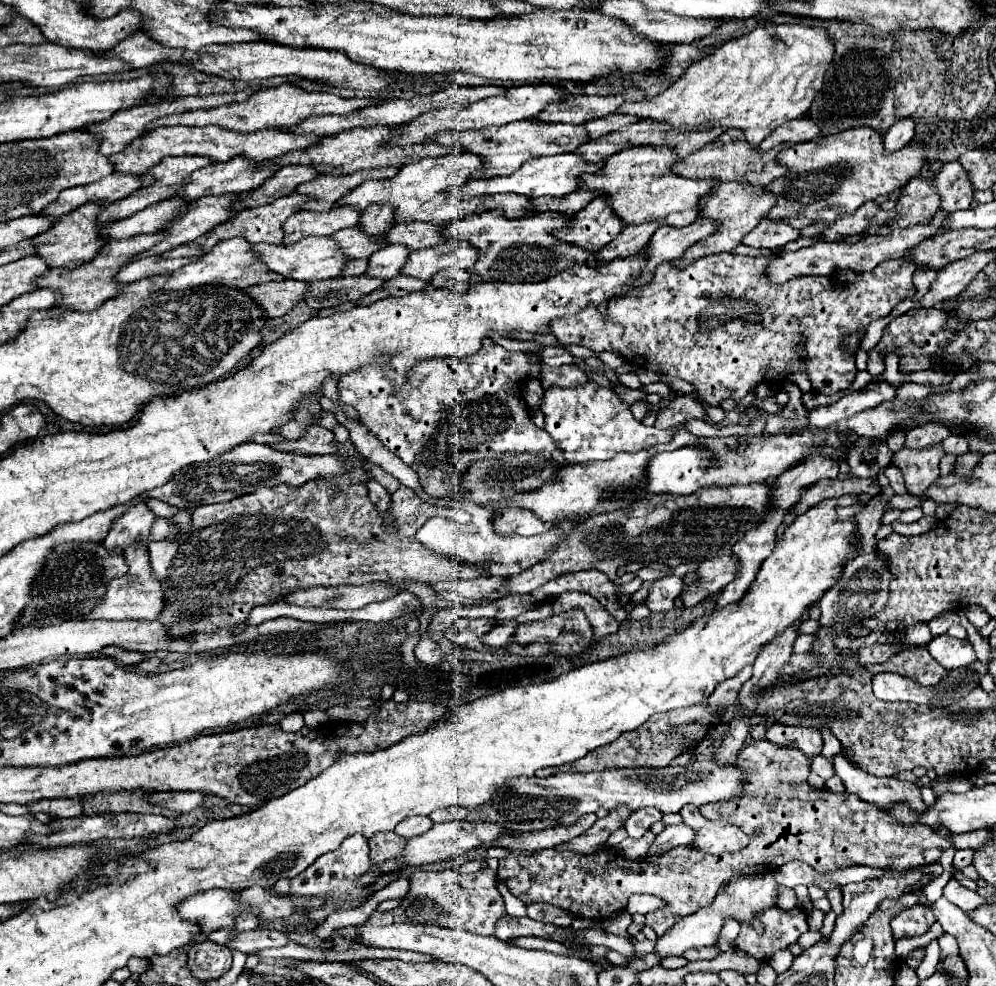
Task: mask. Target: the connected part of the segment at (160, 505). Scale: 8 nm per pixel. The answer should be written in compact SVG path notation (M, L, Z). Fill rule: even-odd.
M149 499L146 503L148 508L158 517L168 518L178 513L178 511L188 511L188 509L178 509L164 503L158 499Z

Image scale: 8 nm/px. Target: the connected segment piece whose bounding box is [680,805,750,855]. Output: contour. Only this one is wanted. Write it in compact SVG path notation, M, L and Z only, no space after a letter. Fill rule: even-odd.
M682 807L680 815L684 823L696 831L691 846L706 853L722 853L722 851L740 851L750 843L750 837L732 823L726 821L710 821L700 815L698 807Z

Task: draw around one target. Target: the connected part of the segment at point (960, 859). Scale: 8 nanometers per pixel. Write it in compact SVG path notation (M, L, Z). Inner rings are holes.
M972 849L957 850L954 855L954 867L956 869L964 869L972 863Z

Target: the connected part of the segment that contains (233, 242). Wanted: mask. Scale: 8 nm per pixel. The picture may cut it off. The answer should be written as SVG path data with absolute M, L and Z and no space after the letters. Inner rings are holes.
M230 239L224 243L218 243L210 253L202 255L198 261L192 261L184 265L182 269L170 273L168 281L160 287L160 293L170 293L170 291L184 291L190 287L200 287L200 285L224 285L224 287L250 287L250 285L260 285L268 281L283 281L281 275L274 275L272 271L266 271L262 267L260 259L252 253L252 245L248 245L244 239Z

